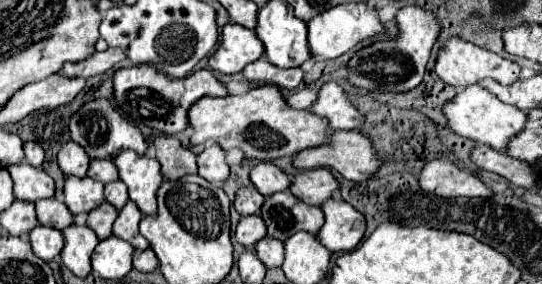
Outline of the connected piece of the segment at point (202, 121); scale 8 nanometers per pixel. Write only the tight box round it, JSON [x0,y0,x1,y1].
[189,85,329,161]

